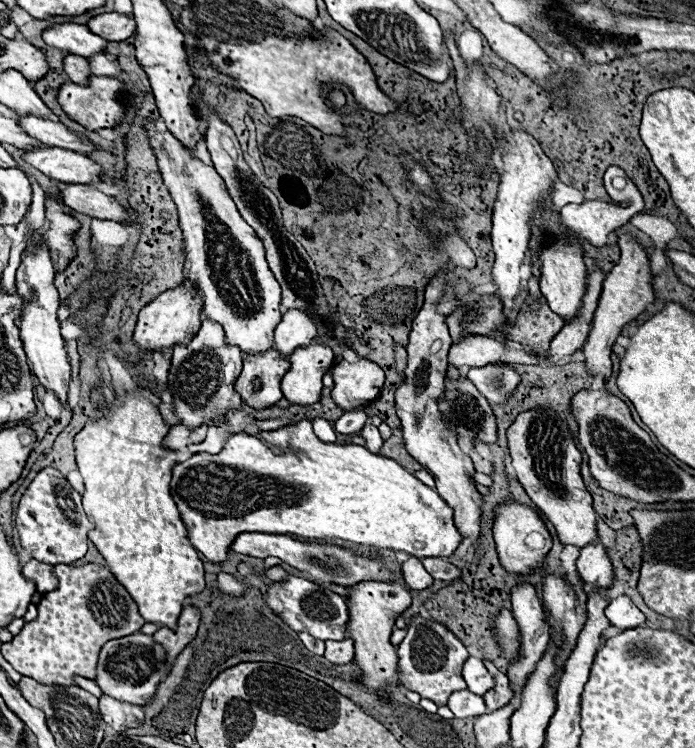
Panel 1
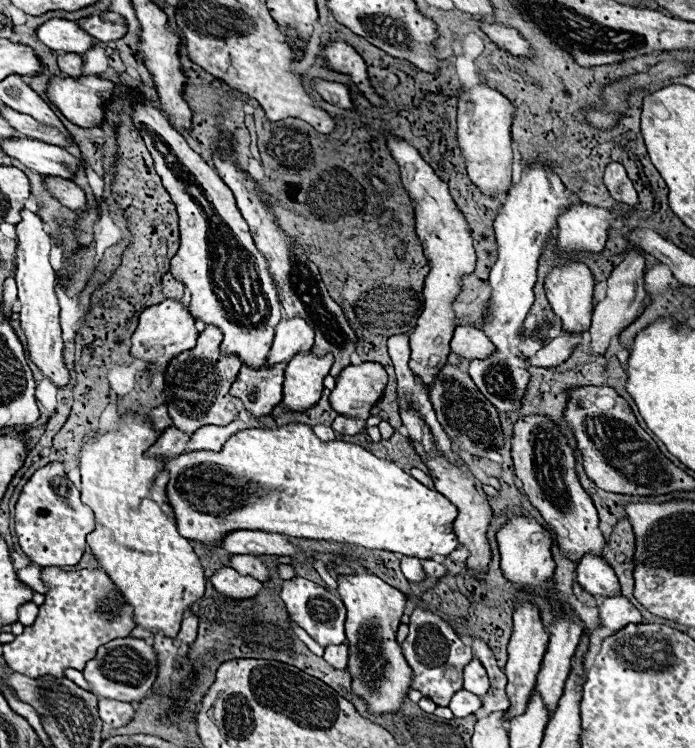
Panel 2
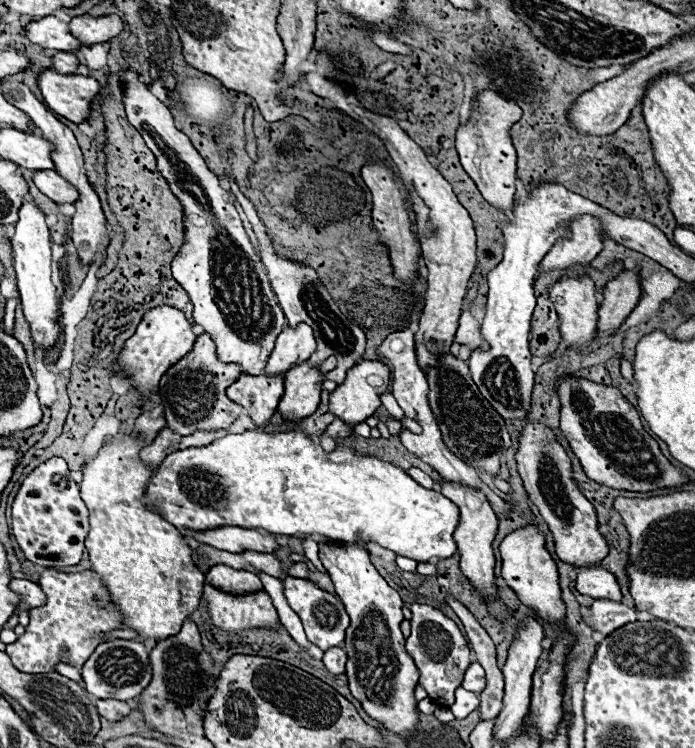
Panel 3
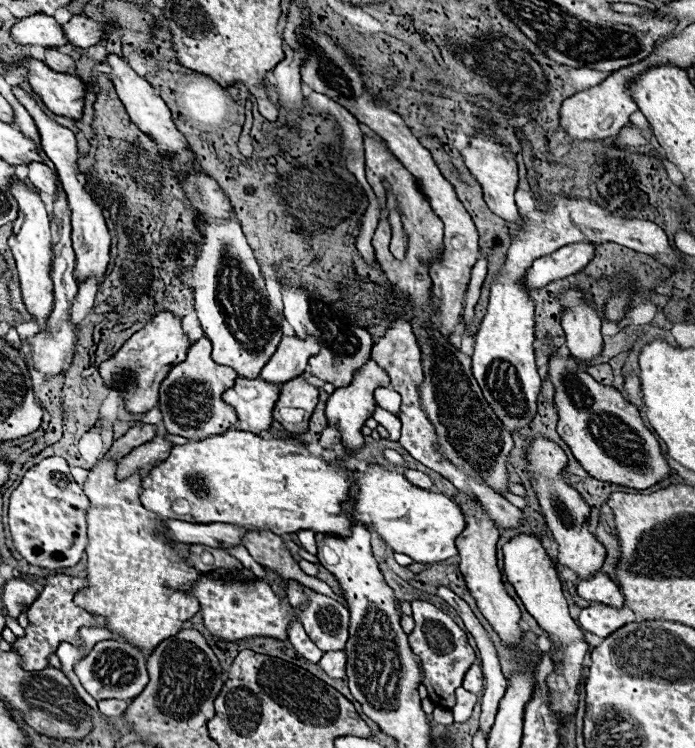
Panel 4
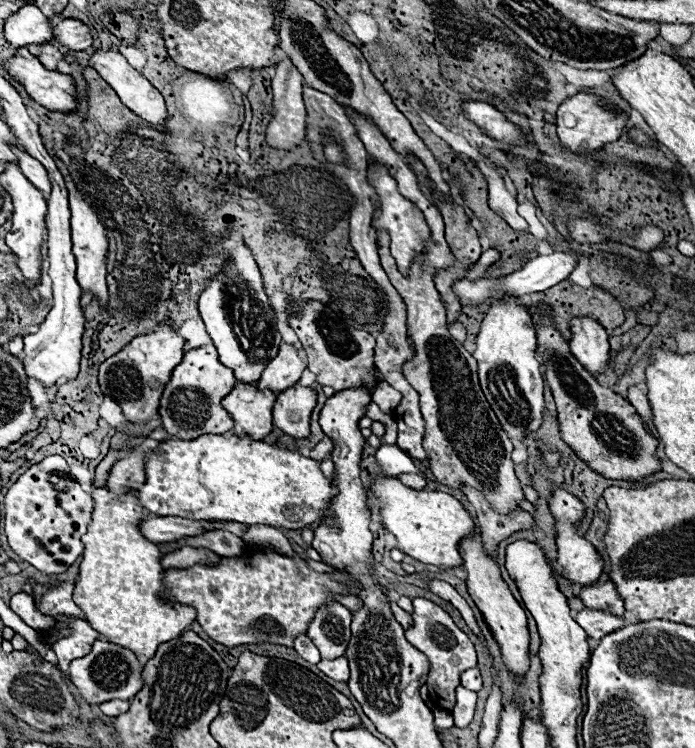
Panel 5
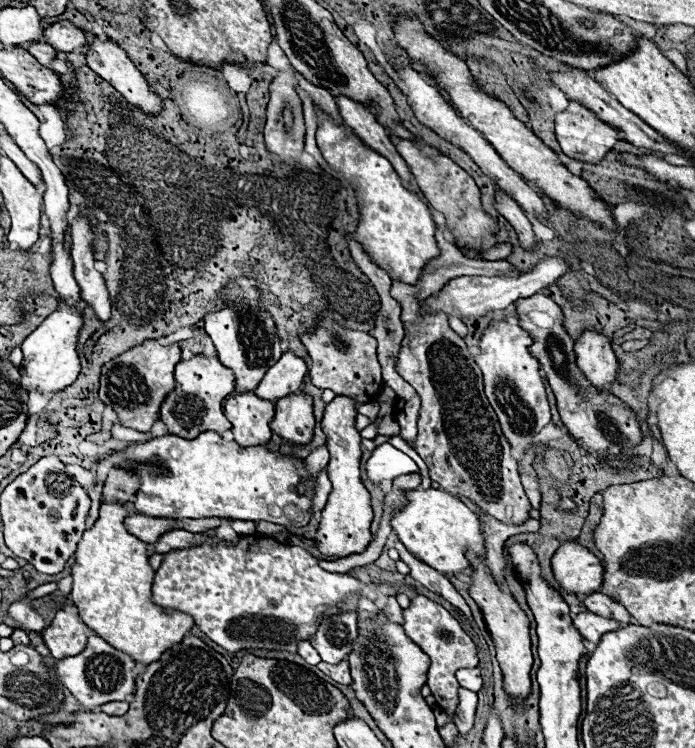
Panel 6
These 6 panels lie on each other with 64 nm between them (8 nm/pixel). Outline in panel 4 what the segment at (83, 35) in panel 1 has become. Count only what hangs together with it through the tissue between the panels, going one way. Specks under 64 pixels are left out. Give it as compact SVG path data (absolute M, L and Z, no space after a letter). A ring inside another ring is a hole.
M28 14L20 18L12 28L10 36L16 44L28 46L28 44L38 44L44 48L56 48L56 46L66 46L66 36L56 24L52 16L46 14Z

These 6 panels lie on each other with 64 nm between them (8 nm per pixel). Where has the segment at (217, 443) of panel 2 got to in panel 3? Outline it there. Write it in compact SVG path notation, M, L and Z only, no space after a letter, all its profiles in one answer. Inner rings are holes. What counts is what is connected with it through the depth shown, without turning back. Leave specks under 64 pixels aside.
M214 430L214 432L194 432L192 436L188 436L188 438L182 438L182 440L180 440L180 448L190 448L190 446L206 446L206 444L210 444L212 440L226 436L228 432L230 432L230 430Z

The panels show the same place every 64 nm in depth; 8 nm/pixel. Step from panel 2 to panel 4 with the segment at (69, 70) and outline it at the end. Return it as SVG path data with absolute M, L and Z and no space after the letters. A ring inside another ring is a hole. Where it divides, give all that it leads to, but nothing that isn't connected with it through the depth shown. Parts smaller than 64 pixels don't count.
M46 48L46 58L44 58L44 64L52 70L58 70L58 72L66 72L66 68L74 66L74 60L68 56L68 54L60 54L56 48Z

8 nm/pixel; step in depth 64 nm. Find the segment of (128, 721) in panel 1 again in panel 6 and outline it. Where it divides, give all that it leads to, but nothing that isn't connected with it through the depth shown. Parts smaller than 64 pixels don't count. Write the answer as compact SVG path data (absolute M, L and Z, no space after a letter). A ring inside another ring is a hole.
M110 702L102 706L102 712L108 716L122 716L128 710L128 702Z

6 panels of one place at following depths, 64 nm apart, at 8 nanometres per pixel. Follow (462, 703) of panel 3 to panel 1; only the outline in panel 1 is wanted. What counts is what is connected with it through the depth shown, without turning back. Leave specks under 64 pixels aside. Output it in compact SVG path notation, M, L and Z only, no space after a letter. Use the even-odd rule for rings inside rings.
M468 690L454 692L448 700L448 708L454 712L456 718L470 718L470 716L480 716L486 712L482 696L472 694Z

